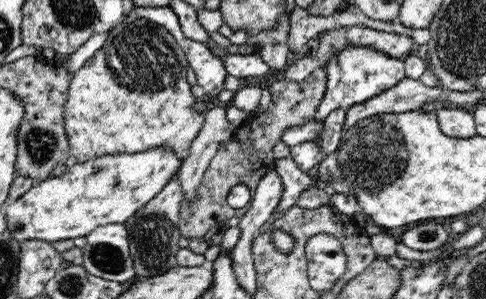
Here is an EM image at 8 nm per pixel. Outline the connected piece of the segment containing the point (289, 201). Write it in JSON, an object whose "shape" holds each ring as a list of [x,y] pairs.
{"shape":[[[290,155],[274,160],[274,169],[282,179],[282,194],[280,194],[279,204],[273,214],[283,215],[288,209],[296,205],[298,196],[302,194],[303,189],[309,183],[314,183],[314,178],[310,180]]]}

